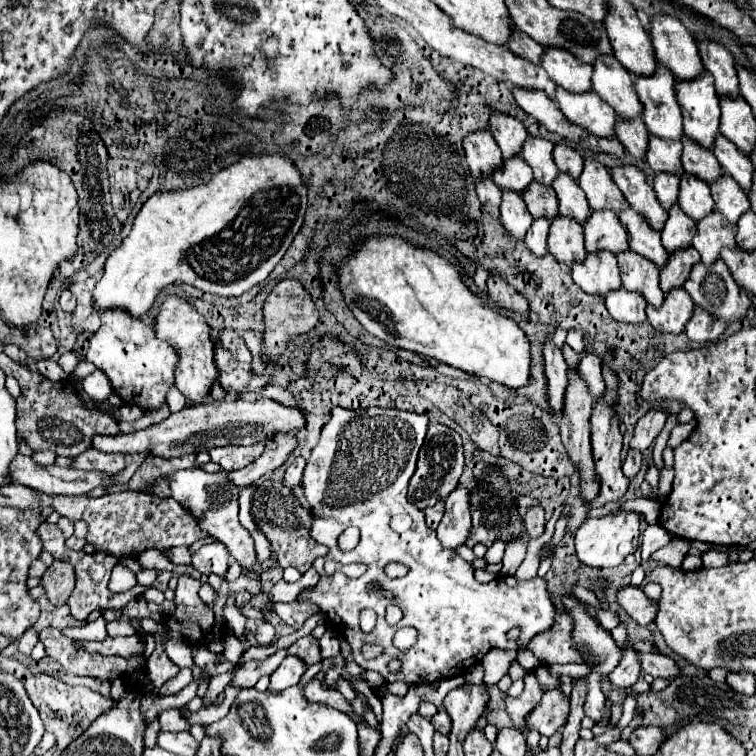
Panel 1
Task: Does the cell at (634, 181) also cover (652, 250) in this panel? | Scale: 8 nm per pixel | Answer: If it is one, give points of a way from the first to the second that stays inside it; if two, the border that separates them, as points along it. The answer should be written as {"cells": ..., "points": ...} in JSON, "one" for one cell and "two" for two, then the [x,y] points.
{"cells":"two","points":[[629,207],[632,207],[639,215],[642,215],[643,219],[646,219],[647,223],[655,231],[661,231]]}

